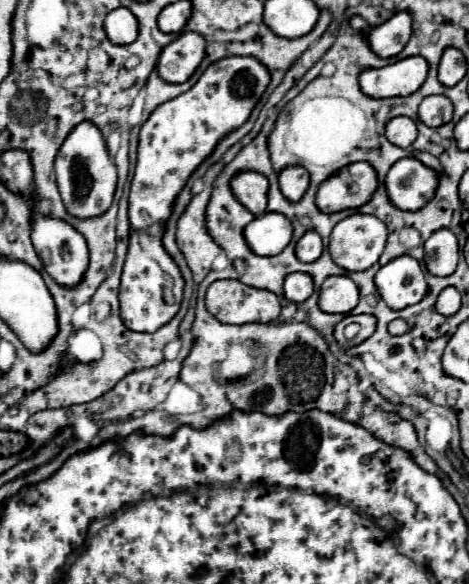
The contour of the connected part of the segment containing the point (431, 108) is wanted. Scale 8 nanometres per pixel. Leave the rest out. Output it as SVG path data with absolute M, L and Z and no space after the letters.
M443 95L425 97L419 105L419 121L427 127L441 127L453 117L453 105Z

